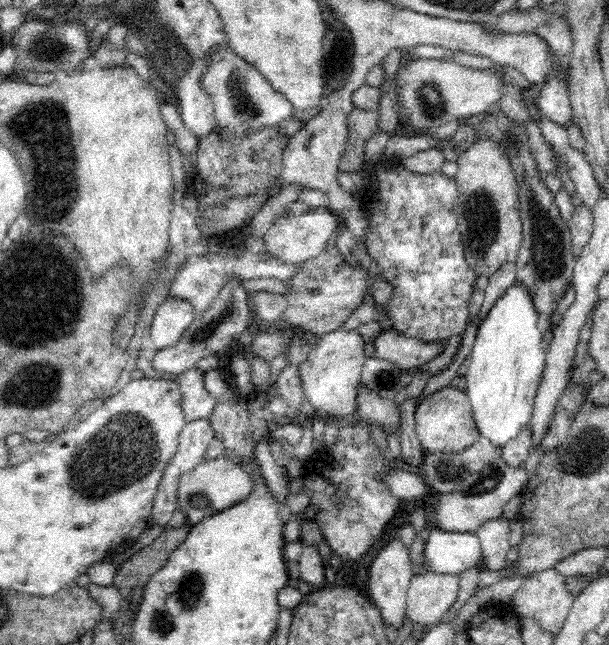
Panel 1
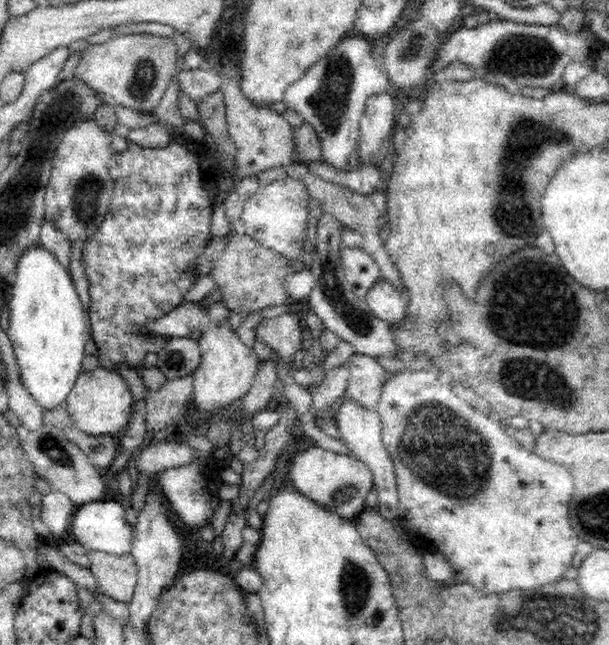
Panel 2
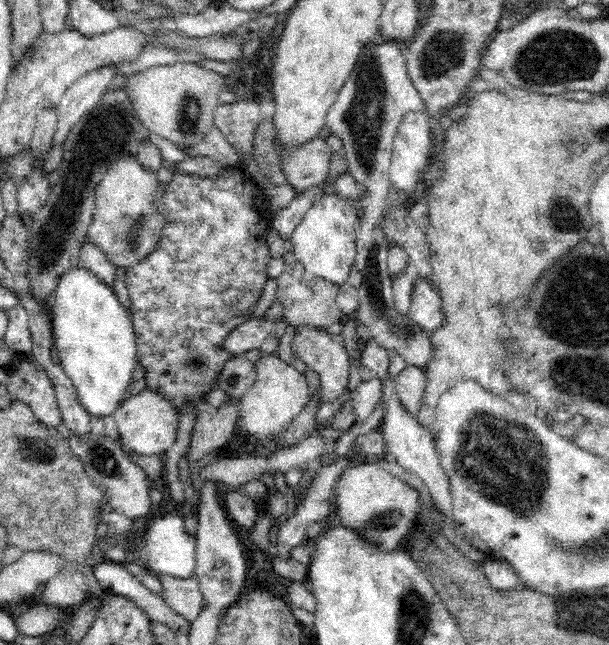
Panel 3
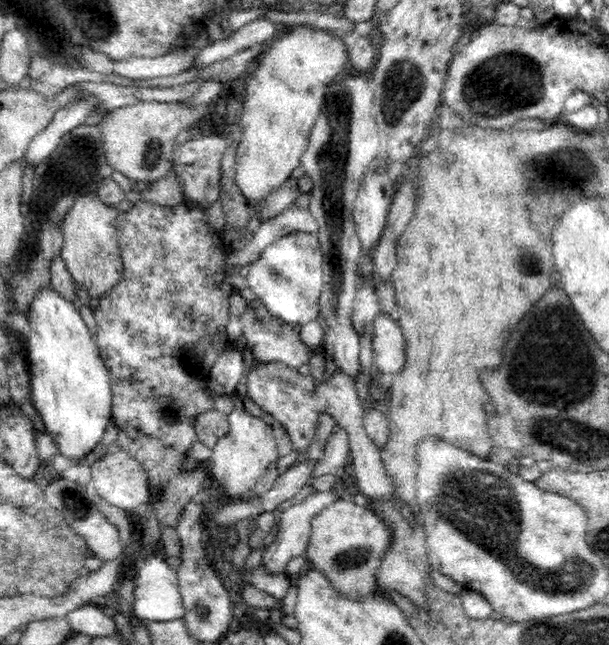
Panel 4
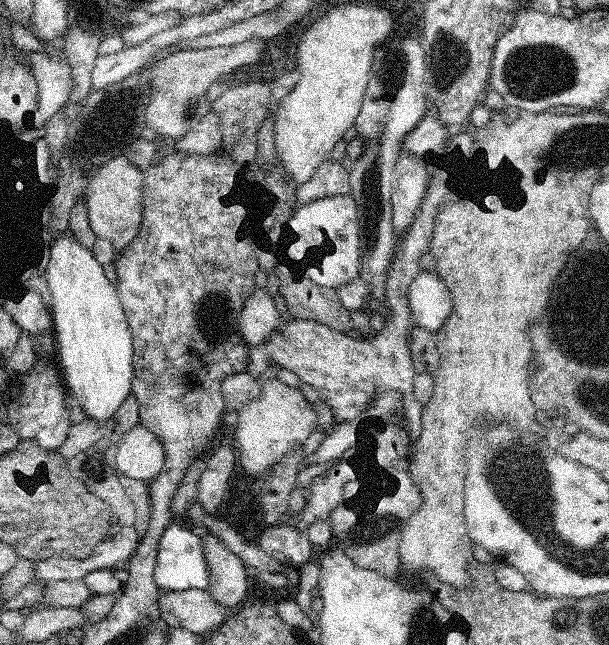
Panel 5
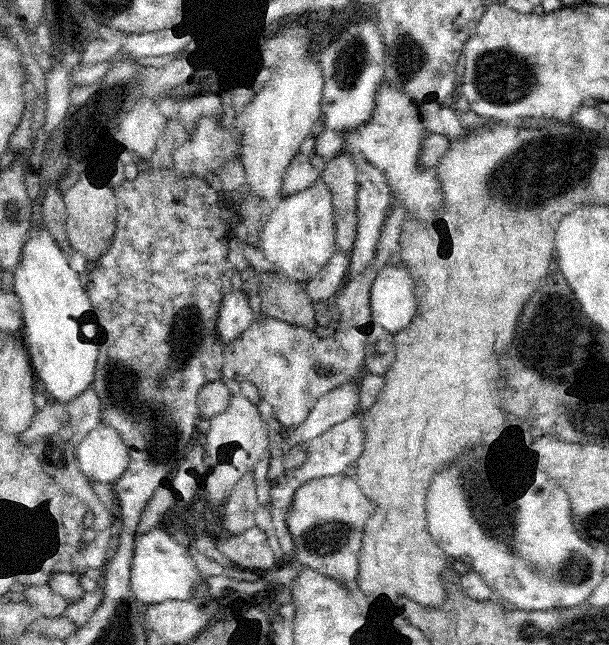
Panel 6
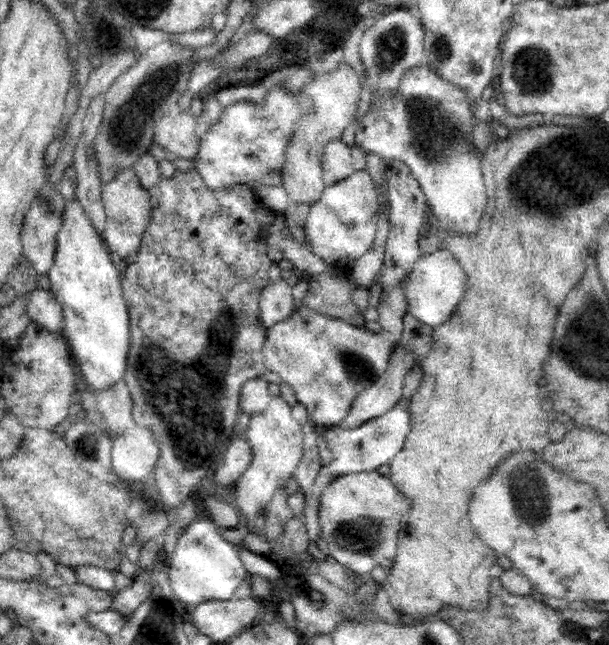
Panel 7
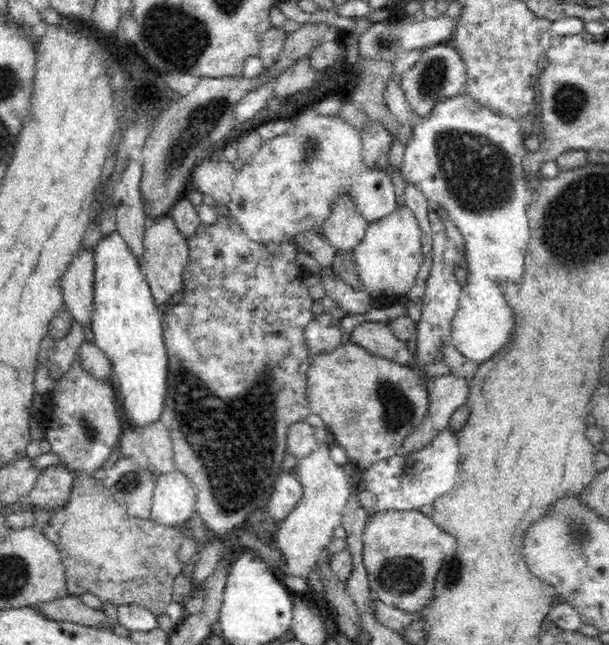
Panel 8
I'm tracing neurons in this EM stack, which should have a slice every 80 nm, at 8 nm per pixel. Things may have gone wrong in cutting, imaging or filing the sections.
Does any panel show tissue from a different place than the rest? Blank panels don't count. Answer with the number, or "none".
none

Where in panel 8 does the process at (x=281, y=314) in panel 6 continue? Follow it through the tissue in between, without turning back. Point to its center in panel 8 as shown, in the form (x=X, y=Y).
(x=379, y=338)

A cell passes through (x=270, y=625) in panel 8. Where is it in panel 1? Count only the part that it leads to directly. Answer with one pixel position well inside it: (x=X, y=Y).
(x=447, y=554)

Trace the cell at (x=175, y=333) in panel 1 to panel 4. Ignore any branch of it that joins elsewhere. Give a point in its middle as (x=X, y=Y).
(x=389, y=347)

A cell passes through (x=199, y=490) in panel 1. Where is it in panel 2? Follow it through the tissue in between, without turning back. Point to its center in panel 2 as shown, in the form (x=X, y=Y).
(x=341, y=483)

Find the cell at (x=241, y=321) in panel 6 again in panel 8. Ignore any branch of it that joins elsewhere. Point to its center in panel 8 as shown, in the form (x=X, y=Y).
(x=324, y=334)

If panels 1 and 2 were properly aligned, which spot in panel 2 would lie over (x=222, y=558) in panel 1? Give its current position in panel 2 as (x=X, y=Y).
(x=324, y=547)

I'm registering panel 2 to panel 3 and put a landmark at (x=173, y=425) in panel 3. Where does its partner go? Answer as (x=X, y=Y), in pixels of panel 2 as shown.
(x=120, y=412)

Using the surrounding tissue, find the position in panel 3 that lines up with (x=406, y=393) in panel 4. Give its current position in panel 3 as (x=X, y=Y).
(x=440, y=347)

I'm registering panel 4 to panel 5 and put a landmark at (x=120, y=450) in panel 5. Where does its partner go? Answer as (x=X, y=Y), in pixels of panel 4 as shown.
(x=98, y=480)

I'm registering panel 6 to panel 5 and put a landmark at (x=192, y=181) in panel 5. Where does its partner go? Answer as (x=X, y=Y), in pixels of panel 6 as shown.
(x=162, y=197)

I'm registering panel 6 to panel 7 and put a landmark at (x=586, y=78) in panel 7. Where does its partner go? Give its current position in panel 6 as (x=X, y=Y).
(x=551, y=85)

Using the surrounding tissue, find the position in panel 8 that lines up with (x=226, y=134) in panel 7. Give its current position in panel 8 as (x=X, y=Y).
(x=264, y=173)

